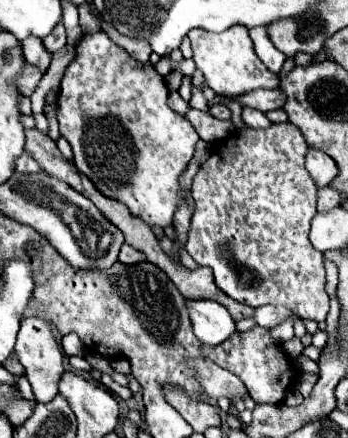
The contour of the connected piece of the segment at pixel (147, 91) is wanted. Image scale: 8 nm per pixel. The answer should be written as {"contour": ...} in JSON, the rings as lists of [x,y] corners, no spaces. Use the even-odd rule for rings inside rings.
{"contour":[[[99,31],[95,35],[83,35],[77,43],[75,59],[67,65],[61,79],[57,101],[59,131],[73,149],[75,167],[85,173],[103,195],[125,203],[133,215],[147,225],[157,227],[173,223],[173,213],[179,205],[177,179],[191,161],[195,143],[199,141],[191,123],[167,105],[167,97],[169,89],[151,63],[137,63],[123,47],[115,45],[103,31]]]}

